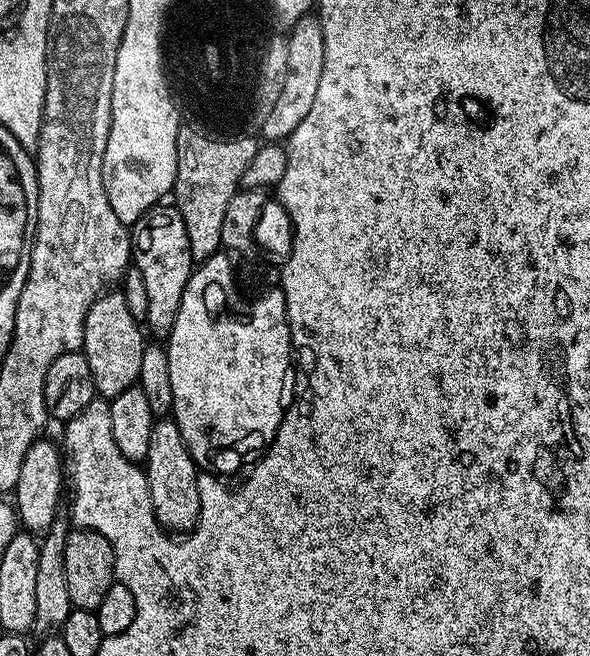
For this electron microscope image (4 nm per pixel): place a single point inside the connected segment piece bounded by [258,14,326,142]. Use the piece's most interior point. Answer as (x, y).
(306, 50)

